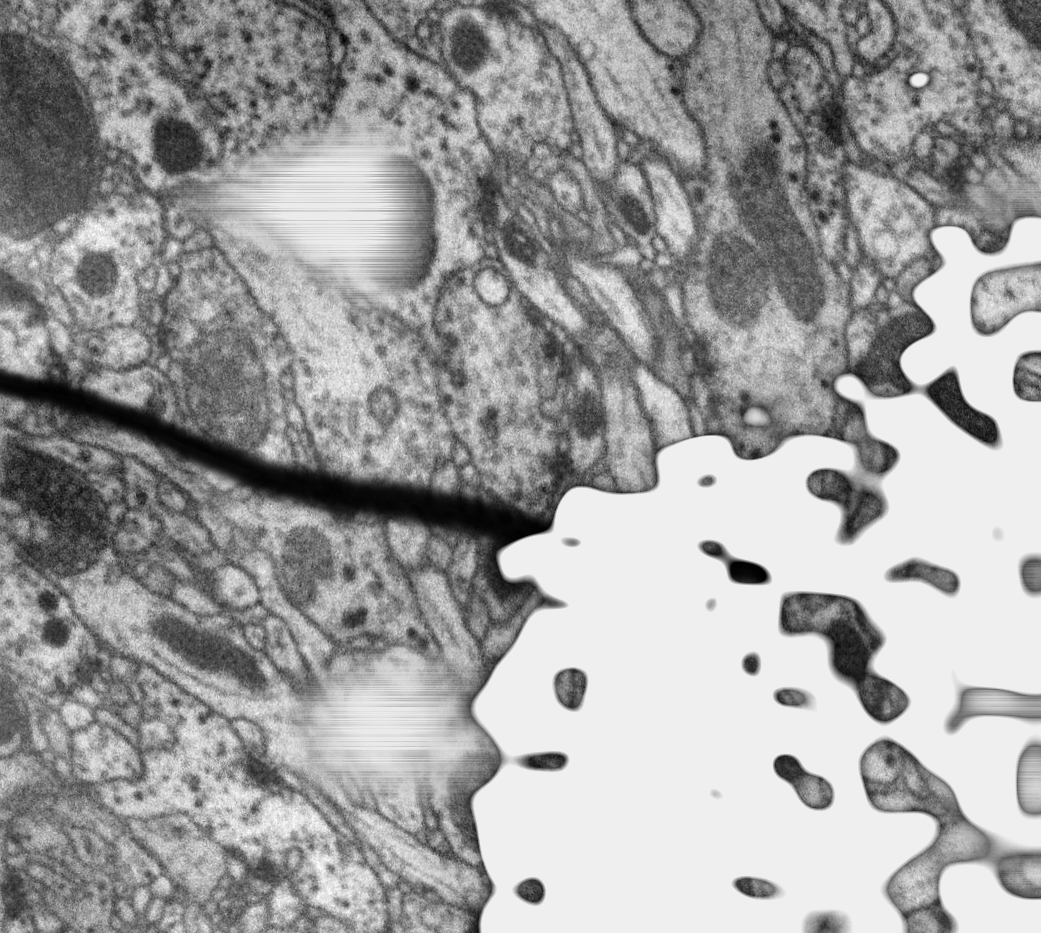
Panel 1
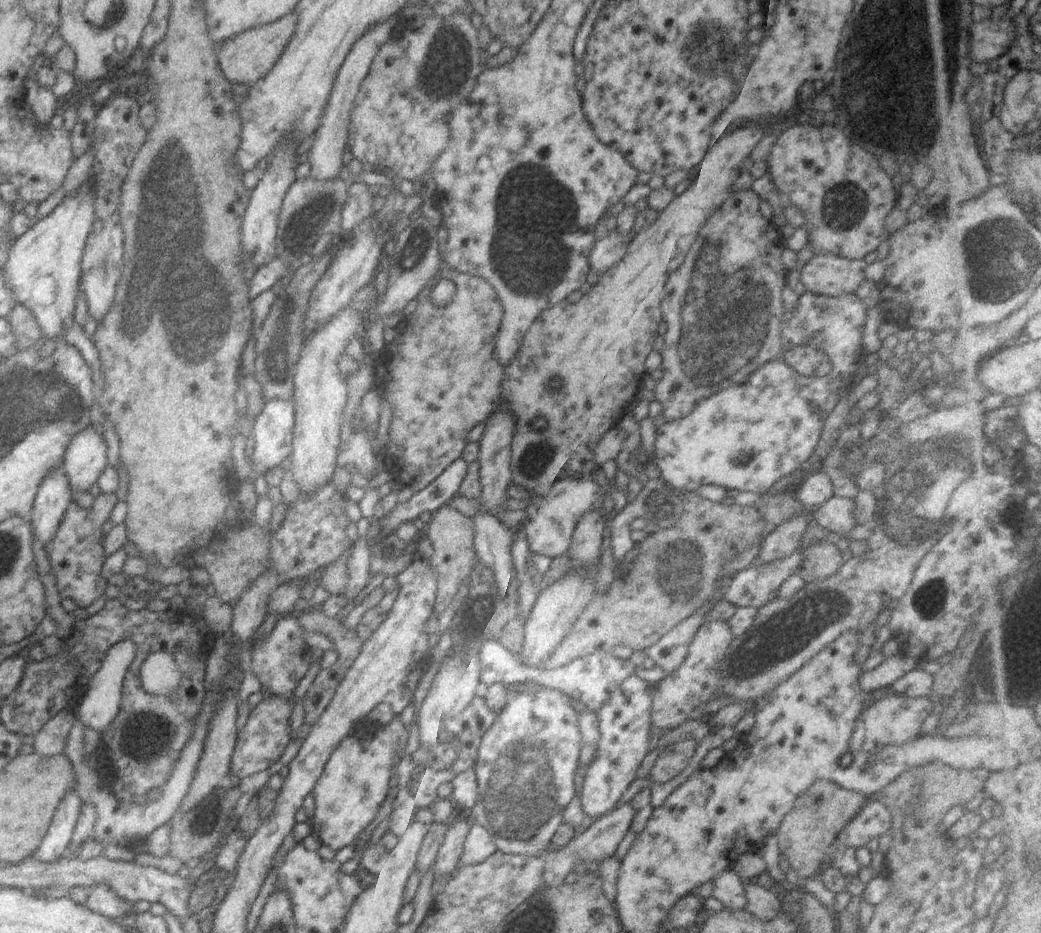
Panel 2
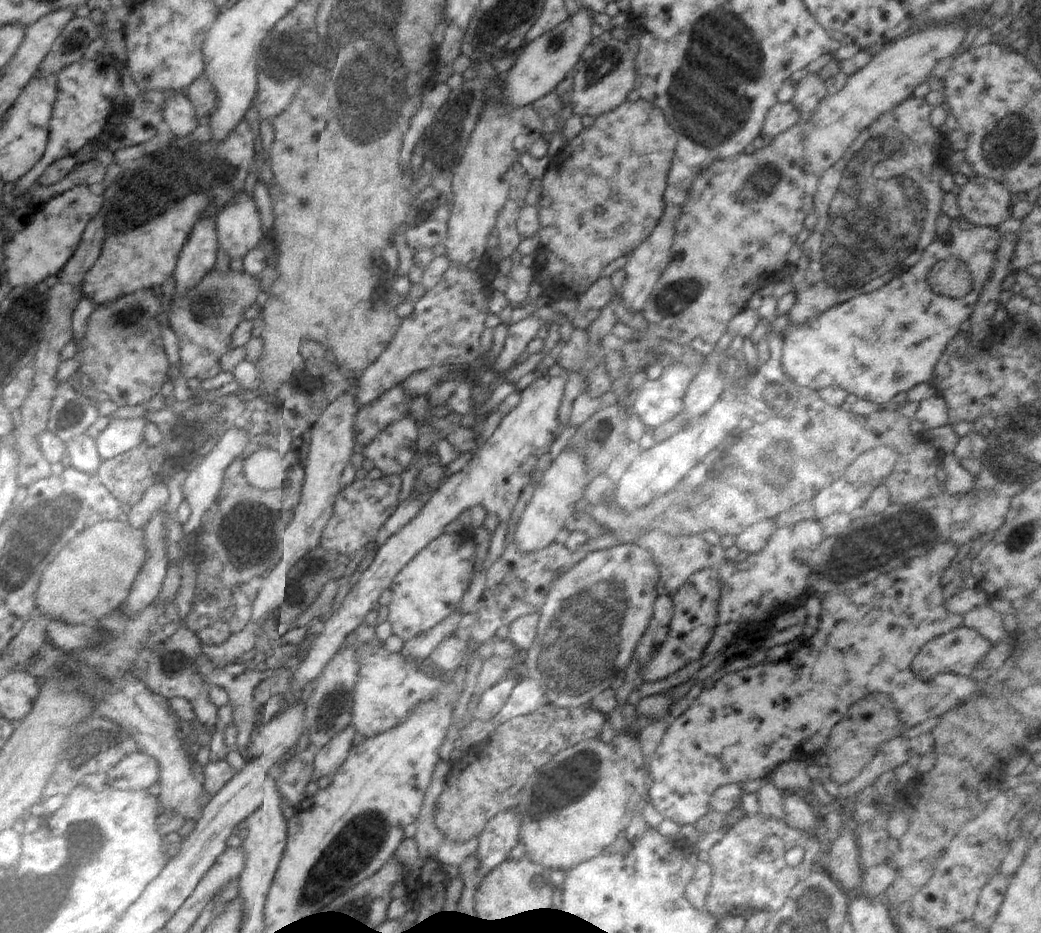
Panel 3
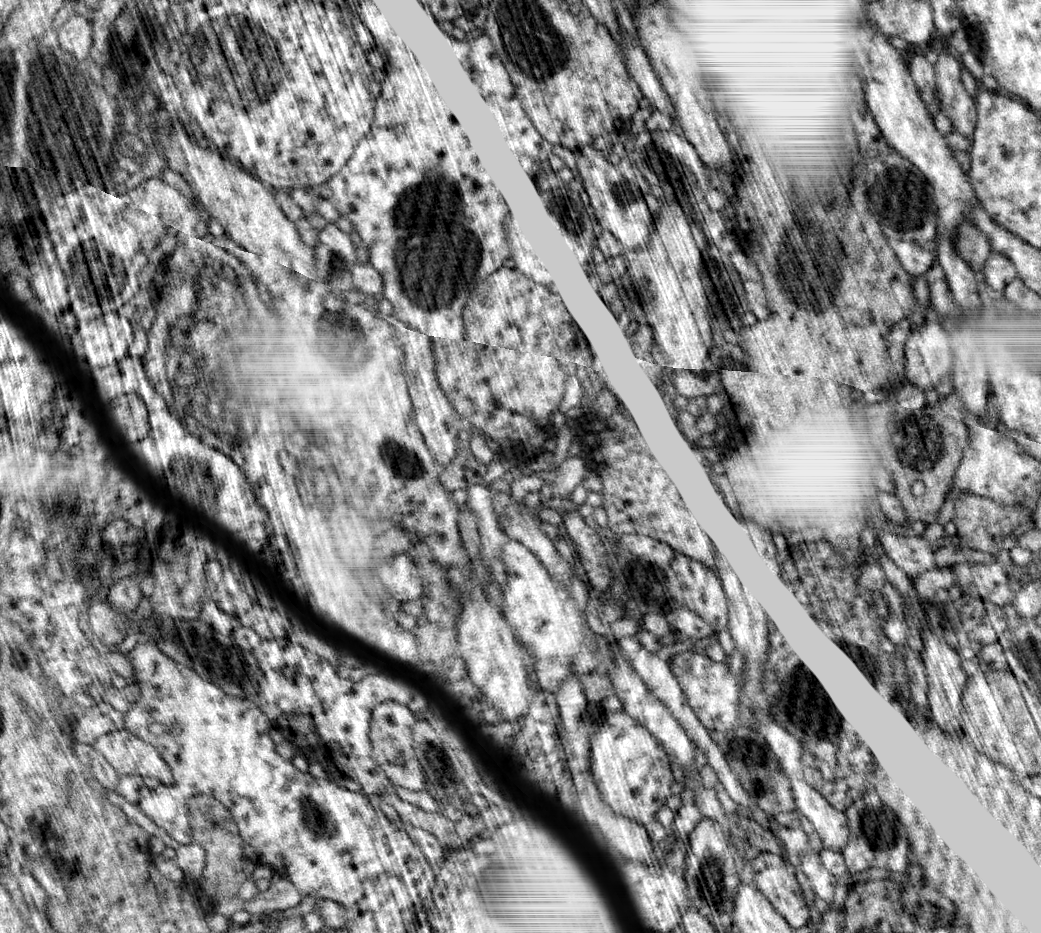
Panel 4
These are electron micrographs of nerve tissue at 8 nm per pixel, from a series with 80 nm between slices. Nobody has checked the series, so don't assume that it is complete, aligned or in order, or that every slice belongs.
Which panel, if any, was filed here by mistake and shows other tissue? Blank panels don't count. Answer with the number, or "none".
none

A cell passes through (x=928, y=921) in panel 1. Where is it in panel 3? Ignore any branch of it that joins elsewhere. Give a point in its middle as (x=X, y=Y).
(x=138, y=772)

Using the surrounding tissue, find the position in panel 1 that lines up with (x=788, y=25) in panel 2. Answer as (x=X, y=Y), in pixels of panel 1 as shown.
(x=138, y=79)

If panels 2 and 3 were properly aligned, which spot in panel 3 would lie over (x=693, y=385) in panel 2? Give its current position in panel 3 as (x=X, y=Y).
(x=828, y=285)

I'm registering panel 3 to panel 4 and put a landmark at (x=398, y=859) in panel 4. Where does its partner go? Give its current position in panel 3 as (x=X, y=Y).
(x=682, y=740)

